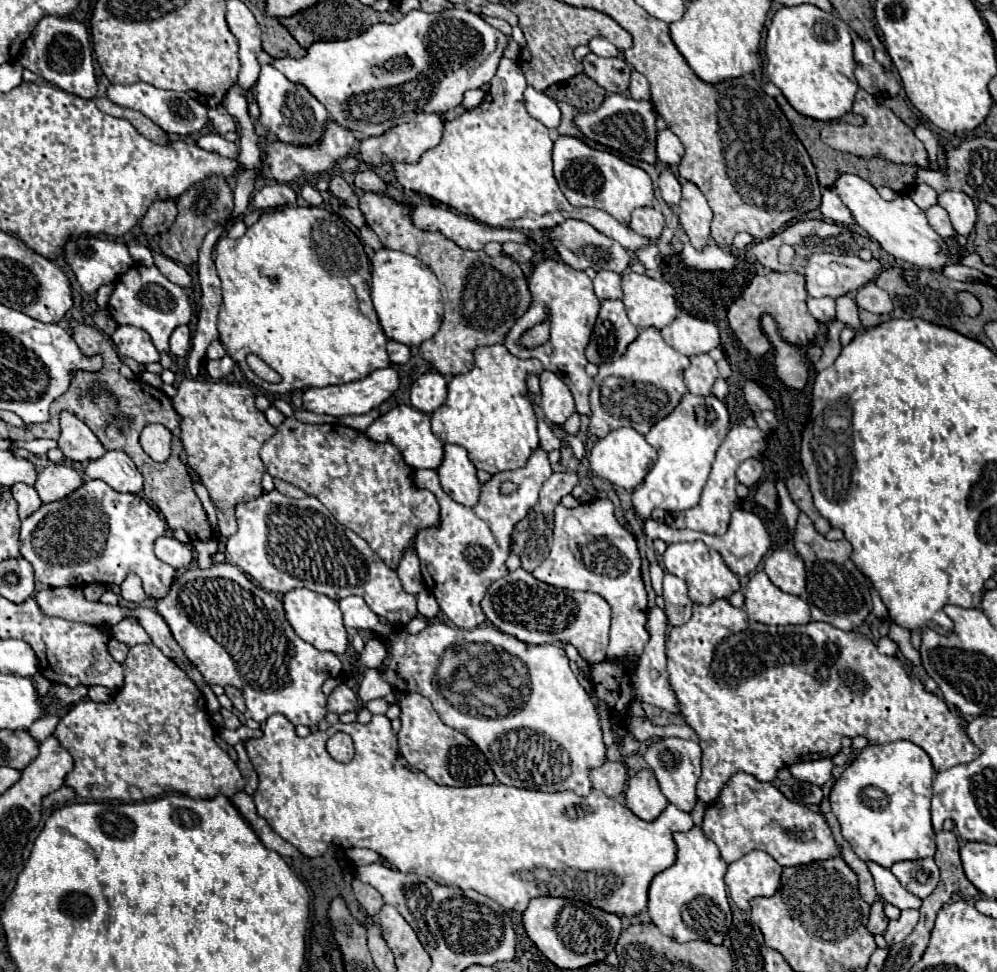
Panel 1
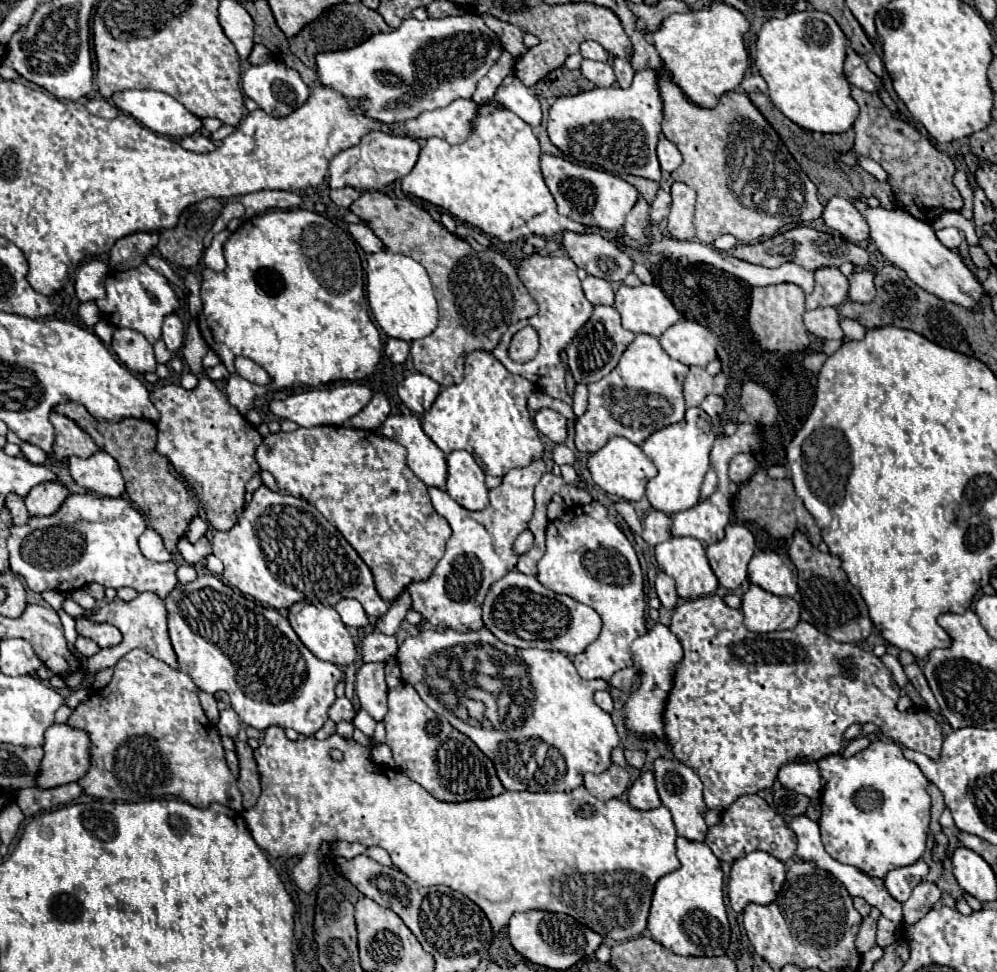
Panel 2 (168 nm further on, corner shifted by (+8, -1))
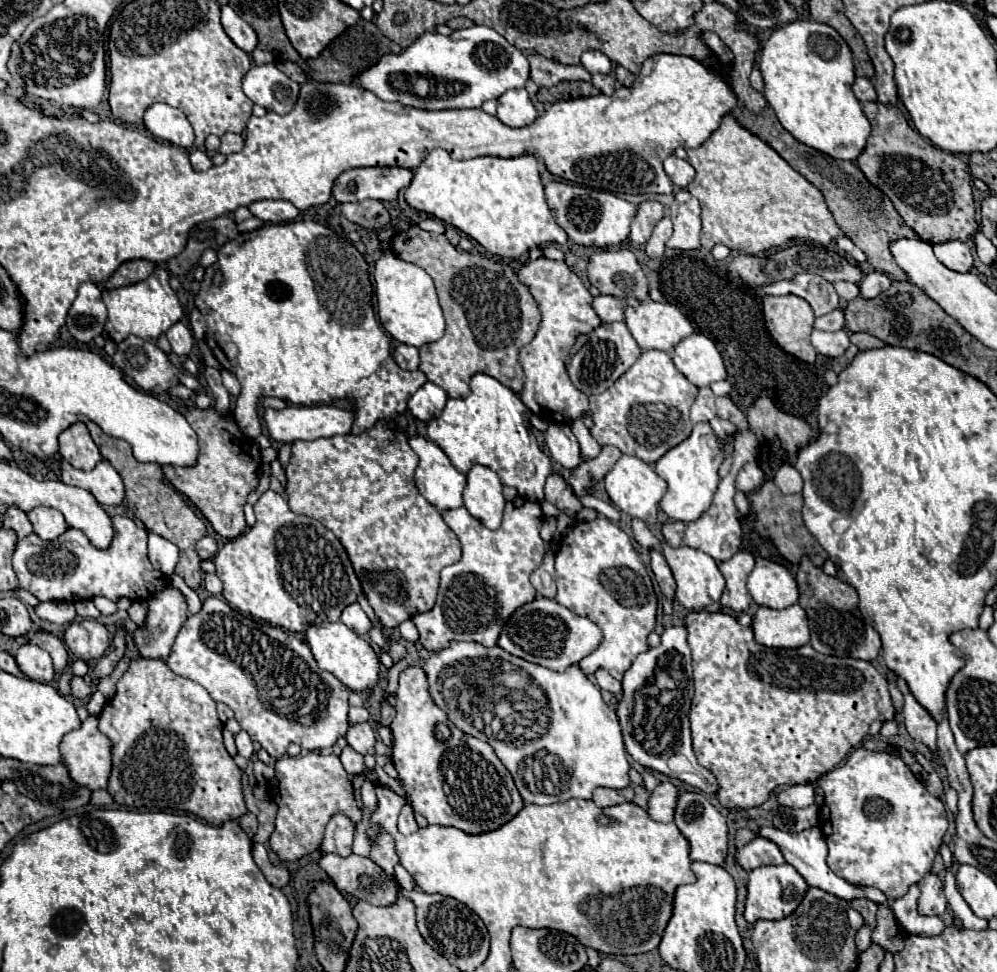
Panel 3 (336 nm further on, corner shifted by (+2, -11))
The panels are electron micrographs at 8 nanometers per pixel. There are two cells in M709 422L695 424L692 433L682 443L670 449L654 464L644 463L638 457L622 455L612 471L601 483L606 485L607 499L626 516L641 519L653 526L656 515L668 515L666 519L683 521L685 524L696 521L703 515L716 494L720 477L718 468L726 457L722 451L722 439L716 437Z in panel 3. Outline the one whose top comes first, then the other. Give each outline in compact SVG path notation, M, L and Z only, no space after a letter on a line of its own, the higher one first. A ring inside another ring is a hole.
M709 422L697 423L688 438L653 464L656 473L667 483L667 491L659 503L660 513L668 515L666 519L688 524L710 508L720 482L718 468L727 454L726 449L722 451L722 439L716 436Z
M622 455L601 485L606 485L606 491L610 495L606 495L607 499L622 515L626 516L628 513L628 519L635 517L653 526L652 523L656 523L656 515L661 515L659 503L667 491L667 483L656 473L653 464L644 463L635 456Z

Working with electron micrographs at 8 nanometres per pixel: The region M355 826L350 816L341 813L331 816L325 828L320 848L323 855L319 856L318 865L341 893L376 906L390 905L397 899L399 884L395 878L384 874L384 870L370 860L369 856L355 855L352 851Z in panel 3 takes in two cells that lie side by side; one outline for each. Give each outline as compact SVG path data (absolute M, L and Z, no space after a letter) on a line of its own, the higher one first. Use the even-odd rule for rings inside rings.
M341 813L332 815L325 828L321 852L334 853L341 857L347 857L353 853L355 826L350 816L341 815Z
M323 852L323 855L319 856L318 865L324 870L332 884L343 894L376 906L390 905L397 899L399 884L395 878L384 874L384 870L370 860L369 856L362 857L353 852L347 857L341 857L334 853Z

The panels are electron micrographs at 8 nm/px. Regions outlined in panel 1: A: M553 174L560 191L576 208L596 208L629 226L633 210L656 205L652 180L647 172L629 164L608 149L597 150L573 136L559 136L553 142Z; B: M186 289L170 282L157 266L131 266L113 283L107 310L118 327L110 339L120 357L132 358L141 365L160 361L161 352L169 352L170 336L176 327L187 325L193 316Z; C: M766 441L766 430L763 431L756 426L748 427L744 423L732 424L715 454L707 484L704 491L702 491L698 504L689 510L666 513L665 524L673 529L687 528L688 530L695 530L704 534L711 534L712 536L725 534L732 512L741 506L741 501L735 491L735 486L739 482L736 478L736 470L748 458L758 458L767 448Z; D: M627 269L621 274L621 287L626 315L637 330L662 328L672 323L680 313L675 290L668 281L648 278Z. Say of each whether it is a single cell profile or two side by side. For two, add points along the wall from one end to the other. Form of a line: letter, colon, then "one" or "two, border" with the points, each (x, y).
A: one
B: two, border (118, 325), (131, 324), (141, 327), (147, 333), (159, 353)
C: one
D: one

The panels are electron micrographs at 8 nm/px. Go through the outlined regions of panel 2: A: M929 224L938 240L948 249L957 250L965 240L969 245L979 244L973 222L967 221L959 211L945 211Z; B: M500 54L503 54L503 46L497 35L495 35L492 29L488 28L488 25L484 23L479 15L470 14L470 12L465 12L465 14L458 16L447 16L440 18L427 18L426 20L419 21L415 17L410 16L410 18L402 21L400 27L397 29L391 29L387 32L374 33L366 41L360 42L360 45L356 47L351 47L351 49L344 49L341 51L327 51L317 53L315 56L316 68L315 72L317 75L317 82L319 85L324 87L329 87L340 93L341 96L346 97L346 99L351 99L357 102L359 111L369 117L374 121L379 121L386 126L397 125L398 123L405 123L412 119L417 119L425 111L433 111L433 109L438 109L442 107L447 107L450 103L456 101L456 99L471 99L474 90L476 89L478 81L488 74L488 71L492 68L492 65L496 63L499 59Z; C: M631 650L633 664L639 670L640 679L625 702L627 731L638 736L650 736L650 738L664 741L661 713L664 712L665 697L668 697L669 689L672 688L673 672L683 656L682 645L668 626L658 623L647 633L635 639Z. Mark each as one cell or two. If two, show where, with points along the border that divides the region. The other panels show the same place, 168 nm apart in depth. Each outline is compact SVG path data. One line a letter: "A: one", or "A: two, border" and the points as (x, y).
A: two, border (936, 232), (946, 226), (955, 226), (968, 239)
B: one
C: one

